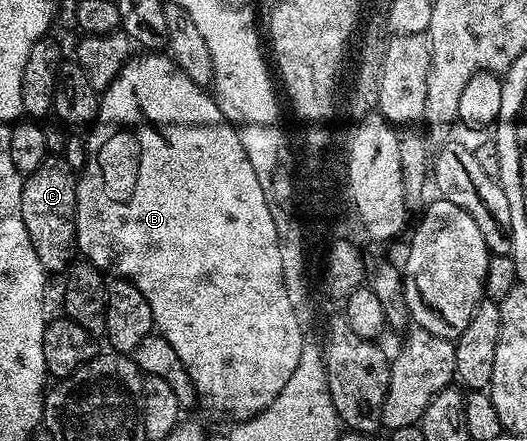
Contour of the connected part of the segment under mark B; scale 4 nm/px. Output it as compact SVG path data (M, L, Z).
M138 53L128 59L124 68L120 68L116 80L112 80L109 88L101 91L98 115L94 117L85 135L86 163L77 175L78 191L74 213L76 250L97 270L114 278L125 278L127 282L140 288L140 296L144 296L144 300L148 300L148 308L152 308L154 330L161 334L164 340L168 340L176 356L180 356L194 385L195 395L201 401L203 398L212 409L219 410L222 414L231 414L234 420L248 419L272 404L284 388L284 384L288 383L288 378L300 362L304 339L304 333L298 327L300 314L291 307L291 301L288 300L285 291L277 229L272 222L271 213L268 212L262 185L256 176L256 168L252 168L248 152L244 152L244 144L240 144L236 127L222 116L217 101L203 87L188 80L188 76L184 76L184 72L174 65L173 58L165 53Z

